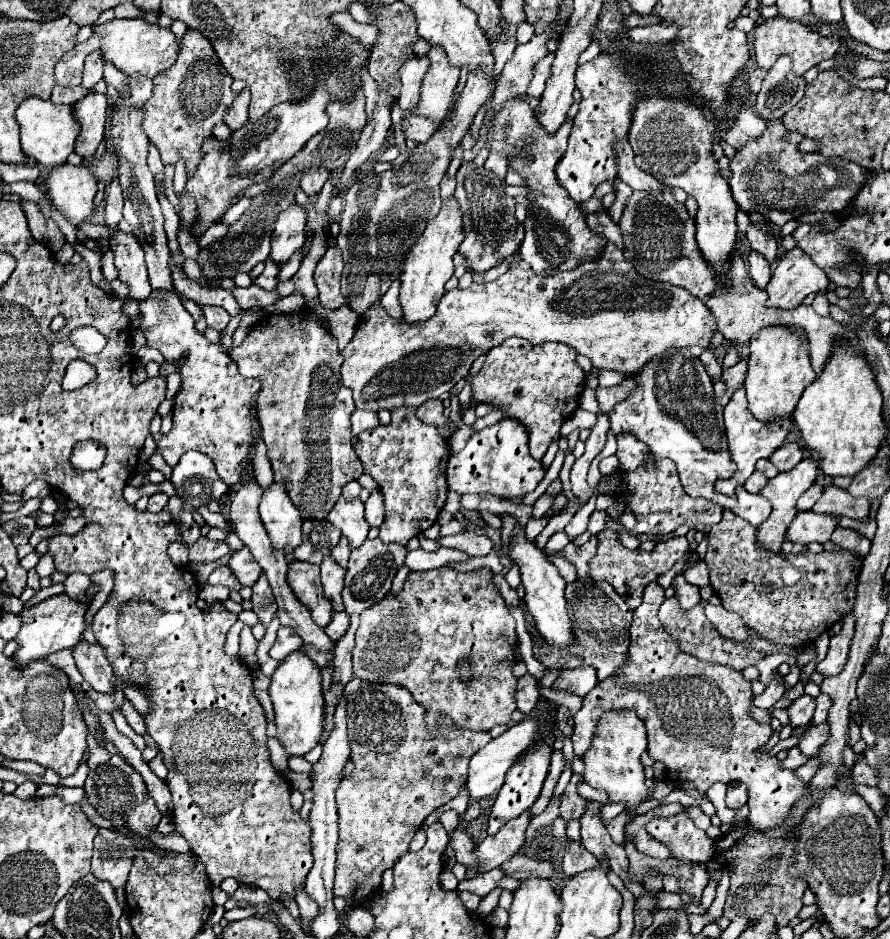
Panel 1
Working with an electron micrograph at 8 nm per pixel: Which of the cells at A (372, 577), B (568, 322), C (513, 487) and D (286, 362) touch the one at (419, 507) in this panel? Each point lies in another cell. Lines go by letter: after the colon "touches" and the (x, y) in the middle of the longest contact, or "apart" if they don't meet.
A: touches (391, 542)
B: touches (403, 406)
C: touches (445, 473)
D: touches (357, 455)

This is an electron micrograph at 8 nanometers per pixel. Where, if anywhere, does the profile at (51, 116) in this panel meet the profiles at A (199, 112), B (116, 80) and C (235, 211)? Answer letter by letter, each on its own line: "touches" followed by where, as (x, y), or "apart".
A: apart
B: apart
C: apart

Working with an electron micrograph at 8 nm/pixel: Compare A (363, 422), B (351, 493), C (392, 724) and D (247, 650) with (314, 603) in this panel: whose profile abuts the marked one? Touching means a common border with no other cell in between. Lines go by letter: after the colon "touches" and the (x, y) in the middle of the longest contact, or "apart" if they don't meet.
A: apart
B: apart
C: apart
D: apart

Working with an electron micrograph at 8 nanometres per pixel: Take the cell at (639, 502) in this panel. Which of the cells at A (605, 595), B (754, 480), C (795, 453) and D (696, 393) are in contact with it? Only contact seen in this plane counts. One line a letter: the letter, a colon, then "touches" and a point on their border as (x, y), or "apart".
A: apart
B: apart
C: apart
D: touches (682, 484)

